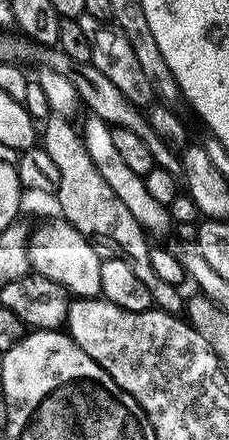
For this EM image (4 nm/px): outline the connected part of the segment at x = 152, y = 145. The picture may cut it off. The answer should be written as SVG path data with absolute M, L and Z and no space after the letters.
M51 50L46 53L47 60L45 60L46 67L57 70L57 74L65 74L65 78L69 78L69 82L73 82L73 86L77 90L79 95L78 103L86 110L90 115L101 118L112 128L124 128L125 130L133 130L133 134L137 134L137 138L141 138L145 142L145 146L149 146L149 154L153 154L155 159L155 166L161 170L169 170L169 174L173 174L173 178L178 181L182 181L183 178L183 162L180 153L169 147L165 142L161 142L161 138L157 138L157 134L151 129L148 117L141 114L142 109L140 105L134 104L129 98L125 98L125 94L121 94L121 90L117 90L117 86L113 86L113 82L109 82L109 78L105 78L105 74L101 74L101 70L97 70L97 66L92 64L78 64L73 58L69 58L64 52L58 50Z

